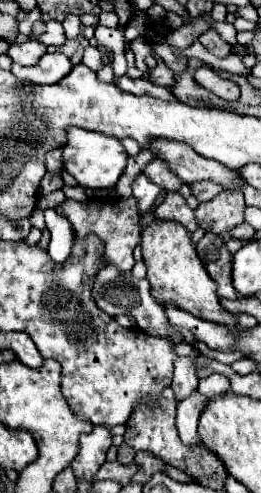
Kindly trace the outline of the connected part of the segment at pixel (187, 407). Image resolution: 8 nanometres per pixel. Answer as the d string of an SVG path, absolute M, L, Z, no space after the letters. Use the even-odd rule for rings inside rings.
M193 390L191 396L187 396L185 400L181 400L177 404L177 430L179 430L179 438L185 444L199 442L197 420L199 420L199 414L201 414L205 402L207 402L207 398L203 394L199 394L199 390Z

